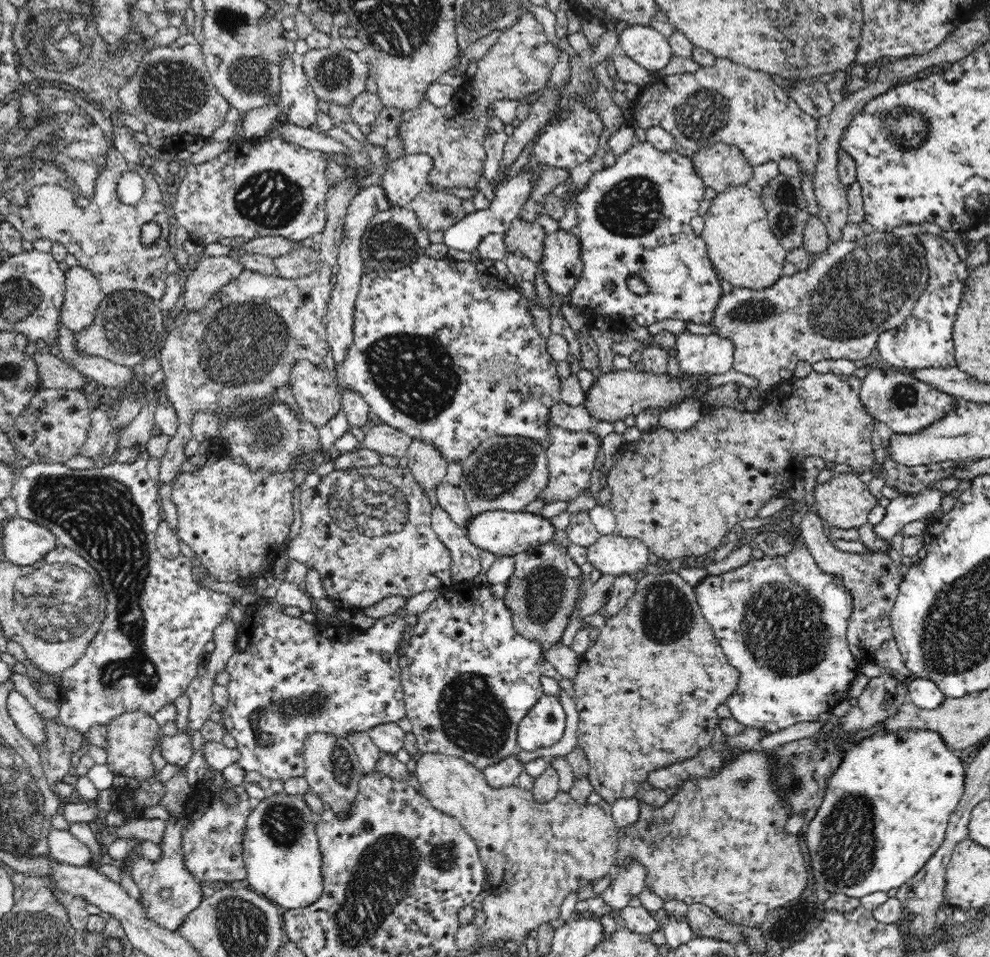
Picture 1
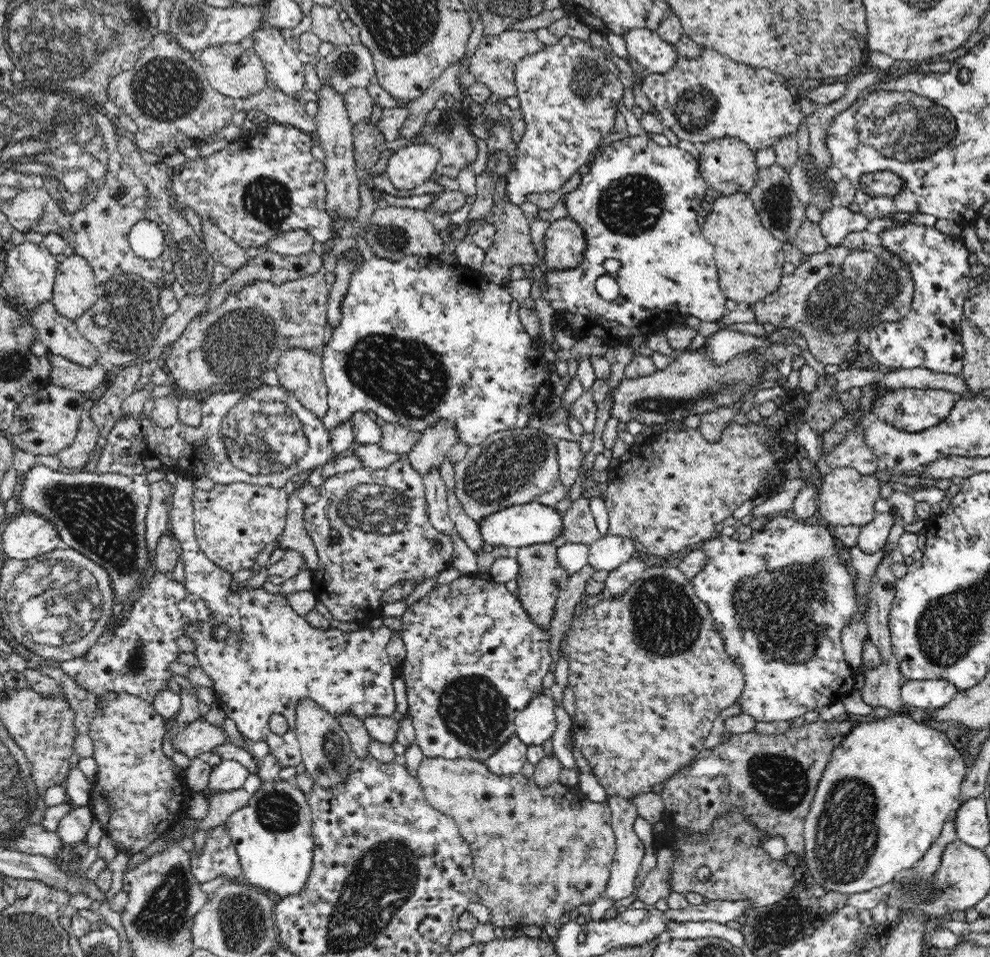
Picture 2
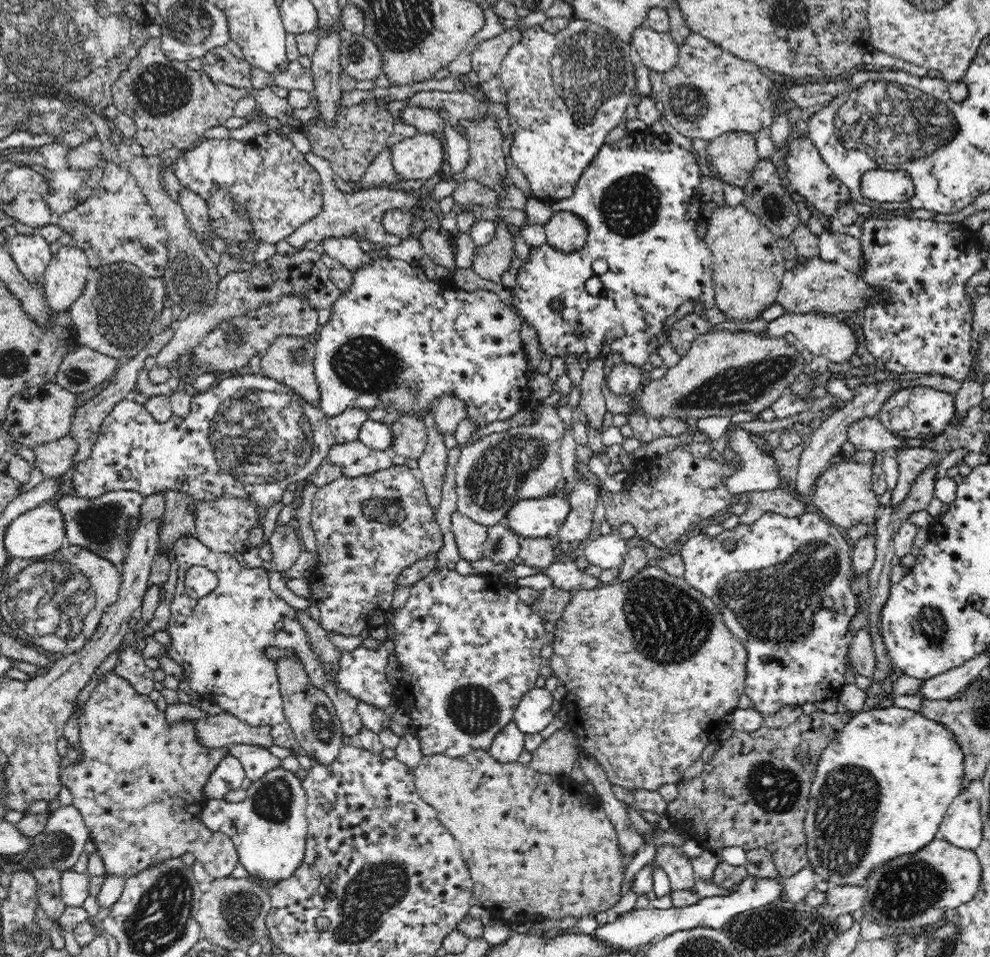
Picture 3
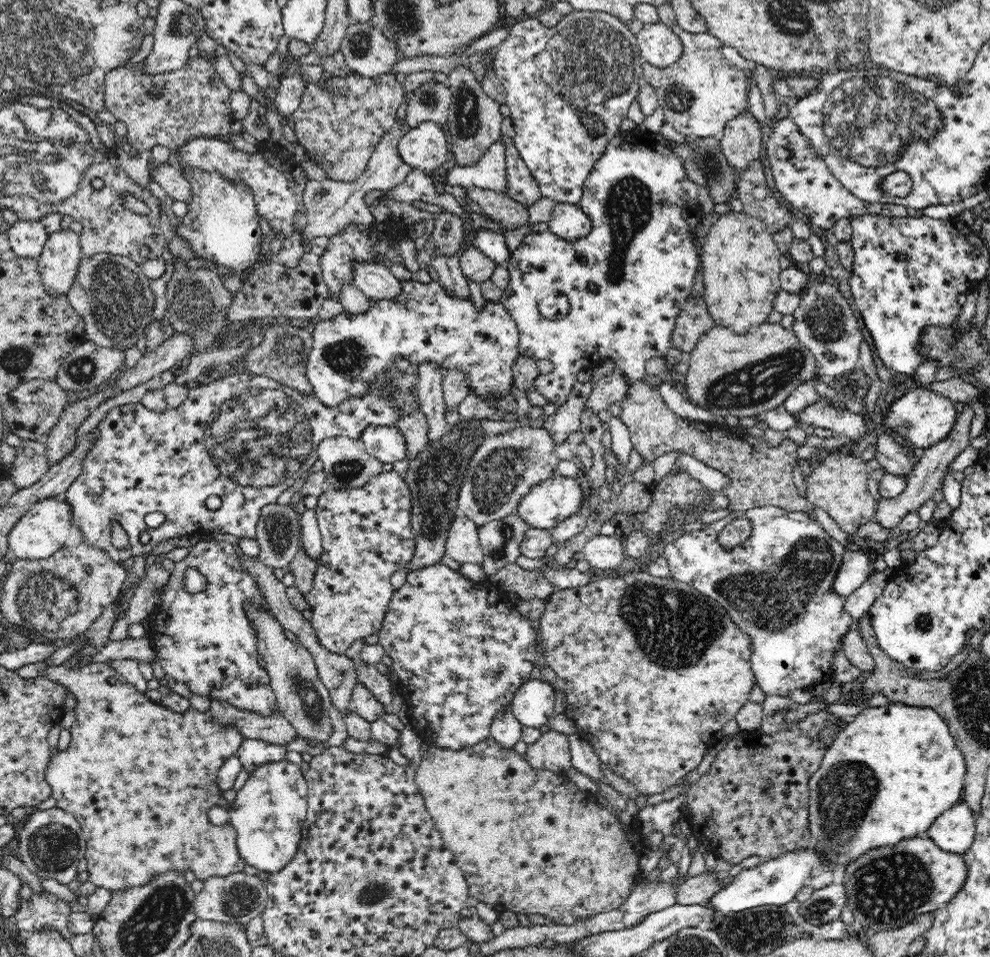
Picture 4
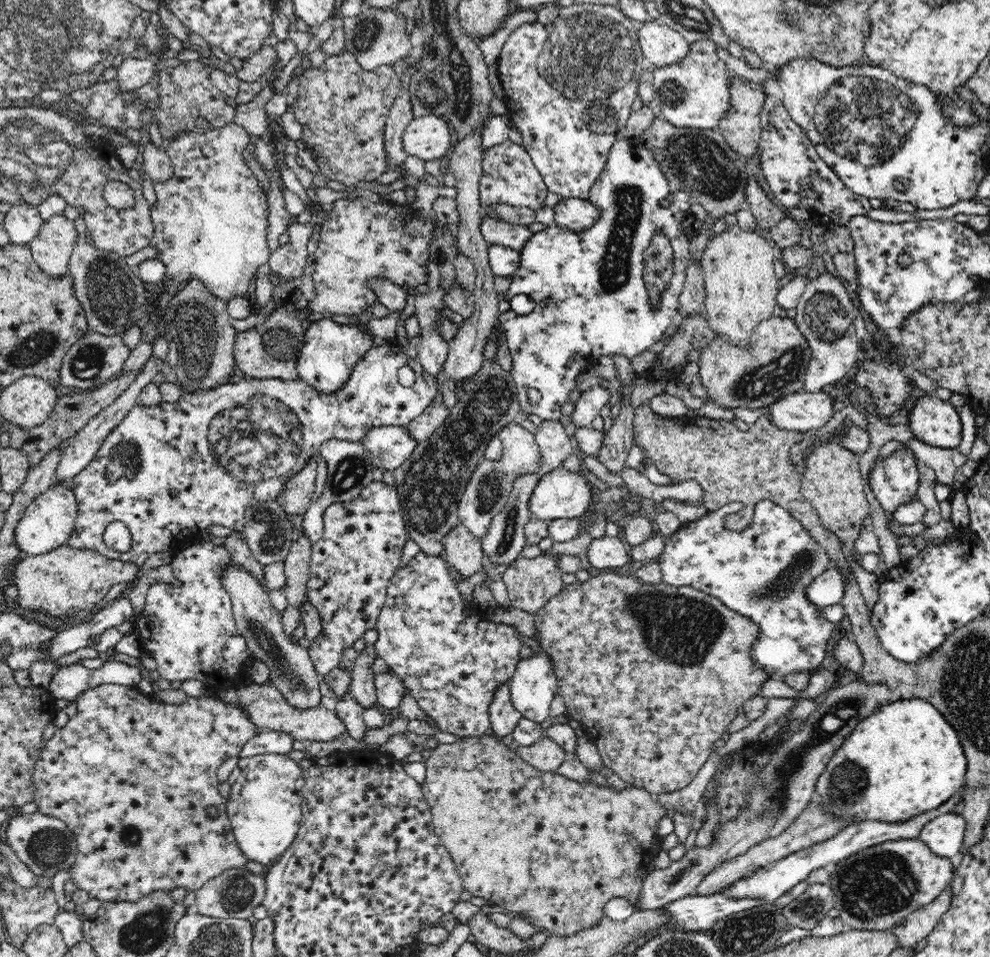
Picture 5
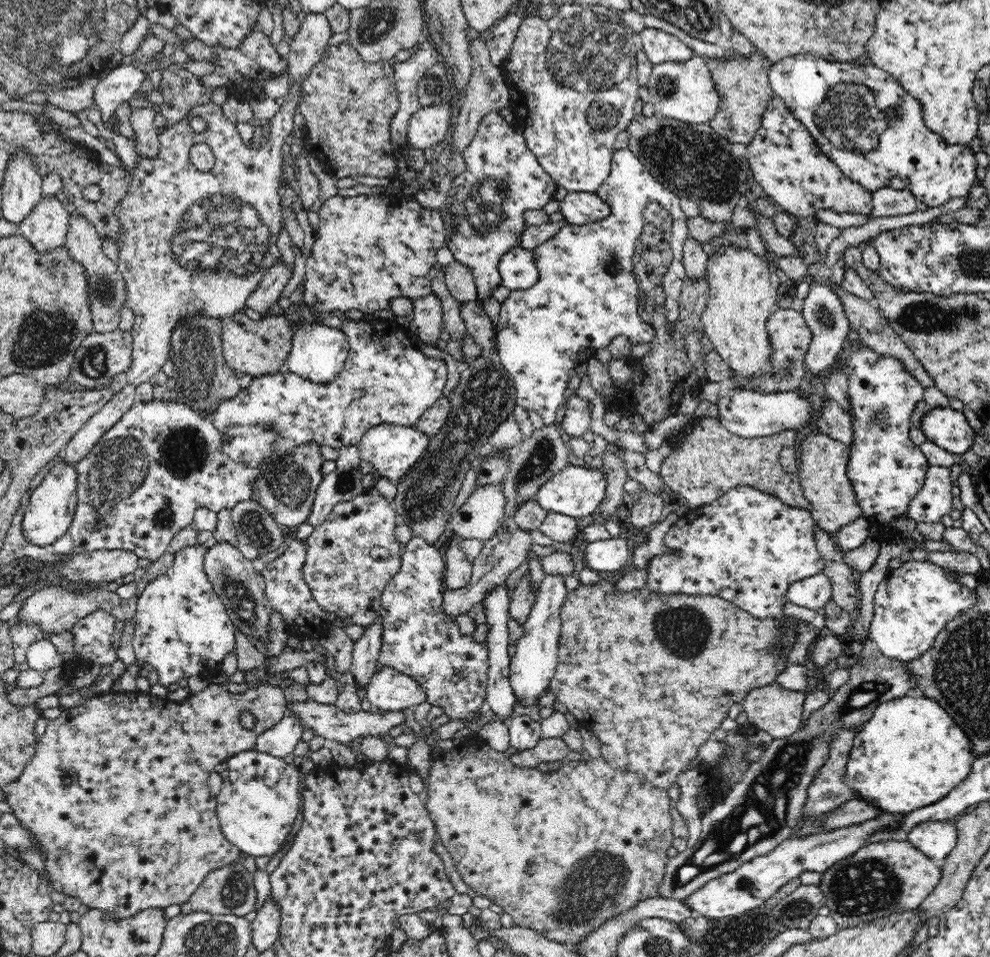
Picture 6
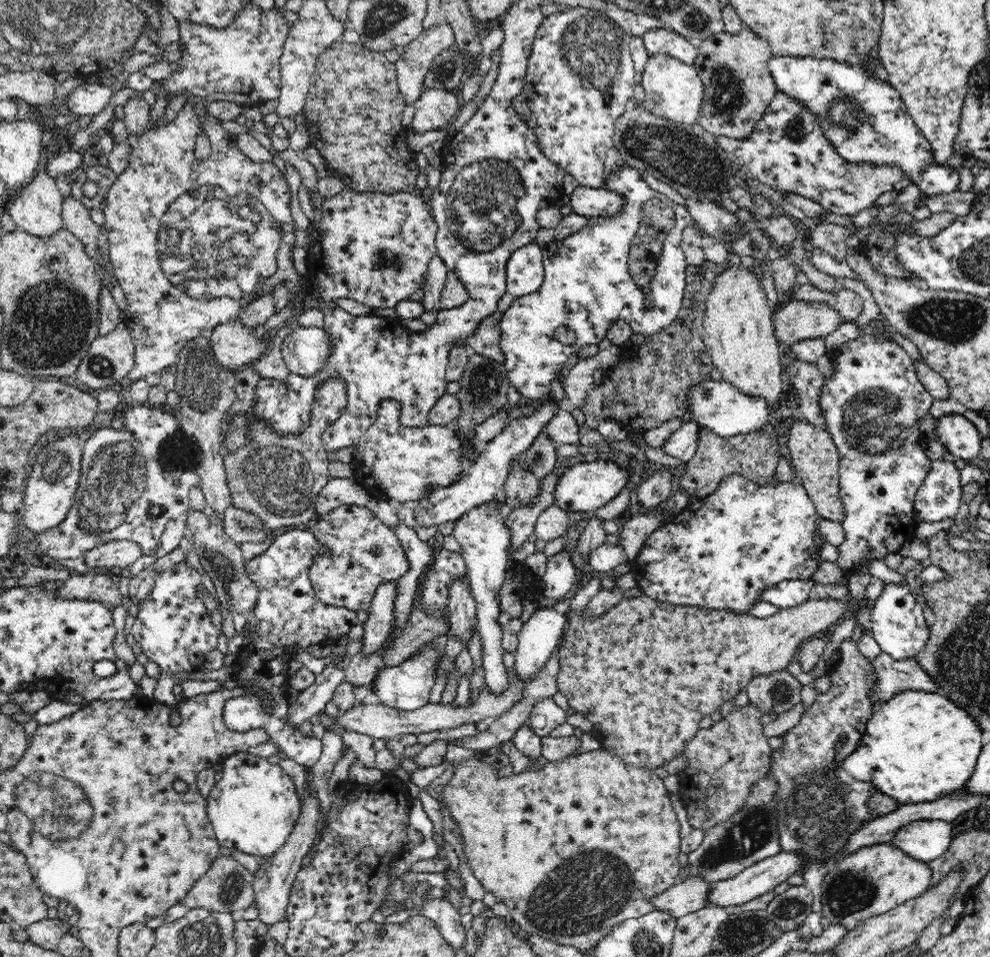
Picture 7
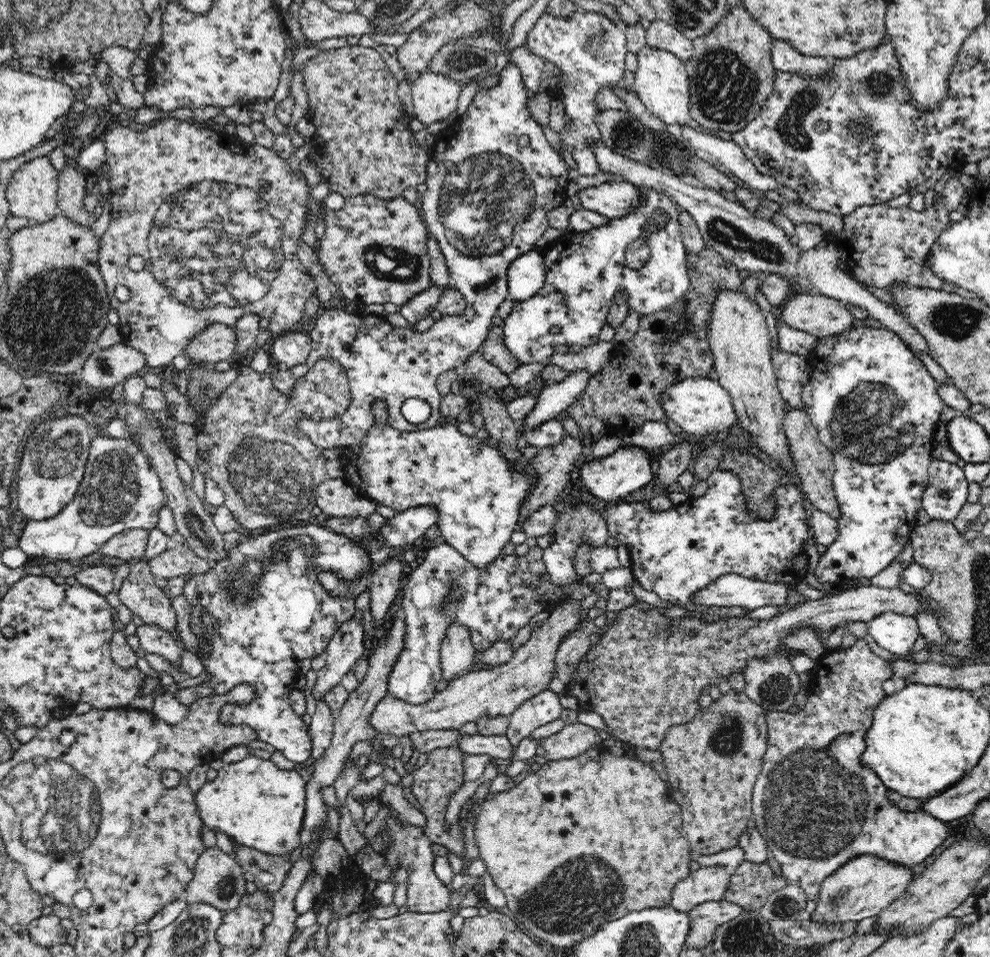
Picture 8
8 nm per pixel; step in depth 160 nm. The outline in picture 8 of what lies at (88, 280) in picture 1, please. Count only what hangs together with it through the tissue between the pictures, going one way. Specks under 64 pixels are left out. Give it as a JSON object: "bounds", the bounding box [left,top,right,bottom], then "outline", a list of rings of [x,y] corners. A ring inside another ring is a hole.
{"bounds":[5,156,58,224],"outline":[[[42,156],[24,163],[14,172],[5,193],[9,202],[9,214],[28,219],[31,224],[51,221],[56,216],[58,187],[58,171],[50,163],[48,156]]]}

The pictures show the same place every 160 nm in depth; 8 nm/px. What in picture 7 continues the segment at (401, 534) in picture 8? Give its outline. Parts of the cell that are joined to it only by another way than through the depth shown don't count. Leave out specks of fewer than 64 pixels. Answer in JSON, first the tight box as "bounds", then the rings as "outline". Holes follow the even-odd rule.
{"bounds":[414,400,558,527],"outline":[[[554,400],[542,404],[540,408],[528,418],[522,417],[512,420],[502,434],[481,445],[472,462],[464,465],[464,474],[460,480],[447,488],[438,488],[434,494],[430,494],[424,502],[414,506],[415,518],[418,524],[429,527],[444,524],[450,520],[457,520],[470,509],[476,508],[485,503],[491,503],[498,490],[503,490],[506,486],[506,479],[511,471],[511,466],[516,462],[516,458],[530,448],[534,439],[545,429],[549,421],[557,415],[558,406]]]}

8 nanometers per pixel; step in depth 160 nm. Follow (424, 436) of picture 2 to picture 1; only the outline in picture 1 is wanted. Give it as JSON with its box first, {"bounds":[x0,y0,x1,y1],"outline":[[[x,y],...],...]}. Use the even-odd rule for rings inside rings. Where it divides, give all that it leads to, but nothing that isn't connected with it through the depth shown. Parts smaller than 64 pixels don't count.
{"bounds":[406,441,448,496],"outline":[[[412,441],[406,451],[407,467],[428,496],[446,476],[448,463],[434,445]]]}

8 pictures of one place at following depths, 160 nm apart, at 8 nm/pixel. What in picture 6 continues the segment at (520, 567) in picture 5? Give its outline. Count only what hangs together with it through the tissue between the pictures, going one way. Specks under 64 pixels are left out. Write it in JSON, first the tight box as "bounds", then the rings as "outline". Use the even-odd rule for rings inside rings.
{"bounds":[506,569,540,624],"outline":[[[528,569],[527,573],[520,578],[520,581],[513,589],[509,589],[506,586],[508,592],[509,614],[514,620],[520,622],[520,624],[524,624],[525,620],[529,617],[530,611],[532,610],[534,603],[536,603],[535,598],[539,591],[540,584],[534,584],[531,579],[530,571]]]}

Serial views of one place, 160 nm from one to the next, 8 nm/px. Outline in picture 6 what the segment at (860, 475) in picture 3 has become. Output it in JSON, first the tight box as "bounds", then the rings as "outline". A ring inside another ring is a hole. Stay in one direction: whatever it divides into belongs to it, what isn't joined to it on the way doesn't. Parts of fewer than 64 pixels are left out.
{"bounds":[798,430,863,535],"outline":[[[815,430],[801,442],[801,456],[798,468],[799,483],[804,497],[813,506],[814,517],[820,528],[834,535],[863,516],[862,506],[856,499],[856,491],[847,476],[850,458],[848,445],[842,444],[828,435]]]}

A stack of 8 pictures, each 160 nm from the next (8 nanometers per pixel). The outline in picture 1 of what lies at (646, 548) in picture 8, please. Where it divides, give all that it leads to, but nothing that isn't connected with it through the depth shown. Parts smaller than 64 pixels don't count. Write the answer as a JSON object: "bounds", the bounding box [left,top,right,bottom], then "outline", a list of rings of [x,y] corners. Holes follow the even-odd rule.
{"bounds":[695,540,860,732],"outline":[[[794,540],[796,547],[792,552],[785,556],[762,557],[760,560],[748,562],[745,566],[731,570],[730,572],[721,574],[720,576],[709,575],[702,580],[699,585],[695,586],[697,601],[704,615],[709,622],[710,628],[713,630],[714,636],[722,652],[726,655],[728,662],[738,669],[738,684],[736,684],[734,692],[726,698],[726,704],[730,709],[731,716],[745,727],[759,728],[765,732],[778,732],[784,730],[798,722],[818,722],[821,714],[831,712],[836,704],[840,704],[841,700],[847,697],[850,690],[852,680],[860,673],[860,664],[856,662],[854,655],[849,650],[847,640],[847,626],[853,610],[853,600],[850,591],[846,589],[840,582],[840,579],[824,573],[814,561],[814,557],[810,554],[809,549],[804,543]]]}

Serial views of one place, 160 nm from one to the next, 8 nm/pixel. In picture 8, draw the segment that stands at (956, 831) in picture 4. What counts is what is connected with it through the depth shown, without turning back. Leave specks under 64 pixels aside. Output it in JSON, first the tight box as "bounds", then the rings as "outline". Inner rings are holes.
{"bounds":[752,638,949,901],"outline":[[[858,638],[855,644],[849,649],[839,648],[834,652],[830,652],[827,663],[820,663],[817,665],[818,672],[811,675],[811,680],[808,685],[809,693],[805,701],[805,706],[797,714],[791,714],[784,711],[771,711],[767,716],[767,751],[763,756],[763,767],[760,776],[756,779],[753,788],[752,799],[752,820],[758,831],[764,837],[764,841],[768,844],[771,857],[778,862],[782,867],[782,872],[788,883],[796,884],[804,890],[807,898],[810,901],[816,901],[818,894],[820,894],[821,884],[824,879],[831,876],[836,870],[839,870],[846,862],[859,855],[872,854],[882,859],[886,859],[898,865],[914,868],[916,865],[921,865],[924,861],[935,853],[949,836],[948,825],[937,818],[931,817],[929,814],[918,810],[916,812],[908,812],[902,810],[888,798],[888,787],[876,773],[866,769],[860,765],[860,756],[865,751],[865,736],[867,730],[872,724],[873,714],[878,705],[884,700],[888,693],[884,691],[882,682],[888,680],[892,676],[892,669],[886,663],[886,660],[881,660],[869,648],[867,642],[863,638]]]}

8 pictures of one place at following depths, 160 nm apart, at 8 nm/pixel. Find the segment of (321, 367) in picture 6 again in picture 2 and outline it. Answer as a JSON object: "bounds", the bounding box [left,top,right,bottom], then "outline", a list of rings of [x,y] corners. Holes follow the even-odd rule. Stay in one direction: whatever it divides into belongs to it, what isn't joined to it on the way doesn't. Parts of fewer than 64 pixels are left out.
{"bounds":[319,255,554,446],"outline":[[[412,255],[392,262],[385,258],[368,256],[364,264],[358,264],[354,269],[348,292],[341,304],[341,321],[333,330],[330,342],[319,352],[323,360],[322,372],[328,386],[329,409],[326,416],[321,418],[323,426],[332,432],[349,422],[351,417],[361,410],[364,413],[374,412],[386,423],[398,424],[419,434],[436,426],[438,422],[446,422],[455,426],[458,442],[468,446],[476,446],[492,434],[504,430],[528,428],[535,415],[544,415],[547,412],[554,393],[550,382],[552,371],[549,369],[549,363],[544,358],[543,352],[539,350],[536,340],[526,333],[526,328],[518,316],[520,308],[518,301],[512,297],[506,285],[490,282],[481,271],[473,271],[459,261],[446,264],[433,256]]]}

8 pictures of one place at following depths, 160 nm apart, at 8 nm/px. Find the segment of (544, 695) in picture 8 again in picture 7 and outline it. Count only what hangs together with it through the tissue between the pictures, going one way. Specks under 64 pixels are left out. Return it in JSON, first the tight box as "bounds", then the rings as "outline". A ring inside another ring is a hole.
{"bounds":[525,697,567,737],"outline":[[[550,697],[535,704],[525,724],[534,731],[534,734],[545,737],[551,733],[551,730],[554,730],[554,727],[560,723],[566,723],[567,715],[564,711]]]}

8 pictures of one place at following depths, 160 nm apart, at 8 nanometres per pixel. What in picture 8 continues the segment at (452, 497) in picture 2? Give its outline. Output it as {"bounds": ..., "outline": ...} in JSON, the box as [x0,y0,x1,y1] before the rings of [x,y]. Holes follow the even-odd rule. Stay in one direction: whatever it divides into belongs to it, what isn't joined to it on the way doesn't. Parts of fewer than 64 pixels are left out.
{"bounds":[440,622,474,680],"outline":[[[450,622],[440,651],[443,678],[452,680],[461,677],[474,664],[474,651],[468,627]]]}

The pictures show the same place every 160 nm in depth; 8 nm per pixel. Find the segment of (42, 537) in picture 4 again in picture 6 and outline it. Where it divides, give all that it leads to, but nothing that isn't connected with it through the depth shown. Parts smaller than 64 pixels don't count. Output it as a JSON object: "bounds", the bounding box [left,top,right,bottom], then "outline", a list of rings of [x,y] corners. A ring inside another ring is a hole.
{"bounds":[21,462,77,547],"outline":[[[66,462],[60,463],[52,468],[41,484],[32,491],[21,522],[24,539],[38,547],[54,544],[69,529],[77,506],[77,472],[75,466]]]}

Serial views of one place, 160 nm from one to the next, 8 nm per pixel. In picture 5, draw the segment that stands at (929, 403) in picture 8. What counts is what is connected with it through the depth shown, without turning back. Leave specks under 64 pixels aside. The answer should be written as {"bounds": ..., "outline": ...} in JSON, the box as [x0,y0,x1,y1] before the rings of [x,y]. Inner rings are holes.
{"bounds":[856,360,919,512],"outline":[[[864,360],[858,366],[856,385],[860,389],[870,388],[872,398],[869,401],[876,403],[878,413],[884,418],[896,412],[910,396],[910,380],[897,364]],[[905,446],[889,458],[875,464],[869,478],[872,493],[884,510],[894,512],[901,504],[915,501],[919,488],[917,457]]]}

